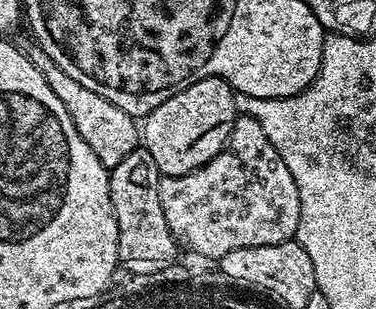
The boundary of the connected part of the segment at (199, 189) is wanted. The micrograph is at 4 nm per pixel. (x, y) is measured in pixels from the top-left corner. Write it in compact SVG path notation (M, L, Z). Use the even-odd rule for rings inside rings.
M239 115L235 119L226 150L221 151L216 157L212 157L212 161L200 165L200 169L192 169L192 173L161 176L158 180L158 192L160 193L160 209L164 209L164 221L168 221L168 229L174 235L175 240L185 250L187 247L188 250L195 251L196 254L203 255L204 258L211 259L211 261L222 259L224 253L232 253L232 249L252 249L256 245L288 243L298 234L300 197L296 189L296 181L292 181L292 173L288 173L288 165L284 165L284 157L280 157L280 153L276 153L276 145L272 145L272 141L268 141L268 133L264 133L264 128L260 126L260 121L256 121L251 115Z

